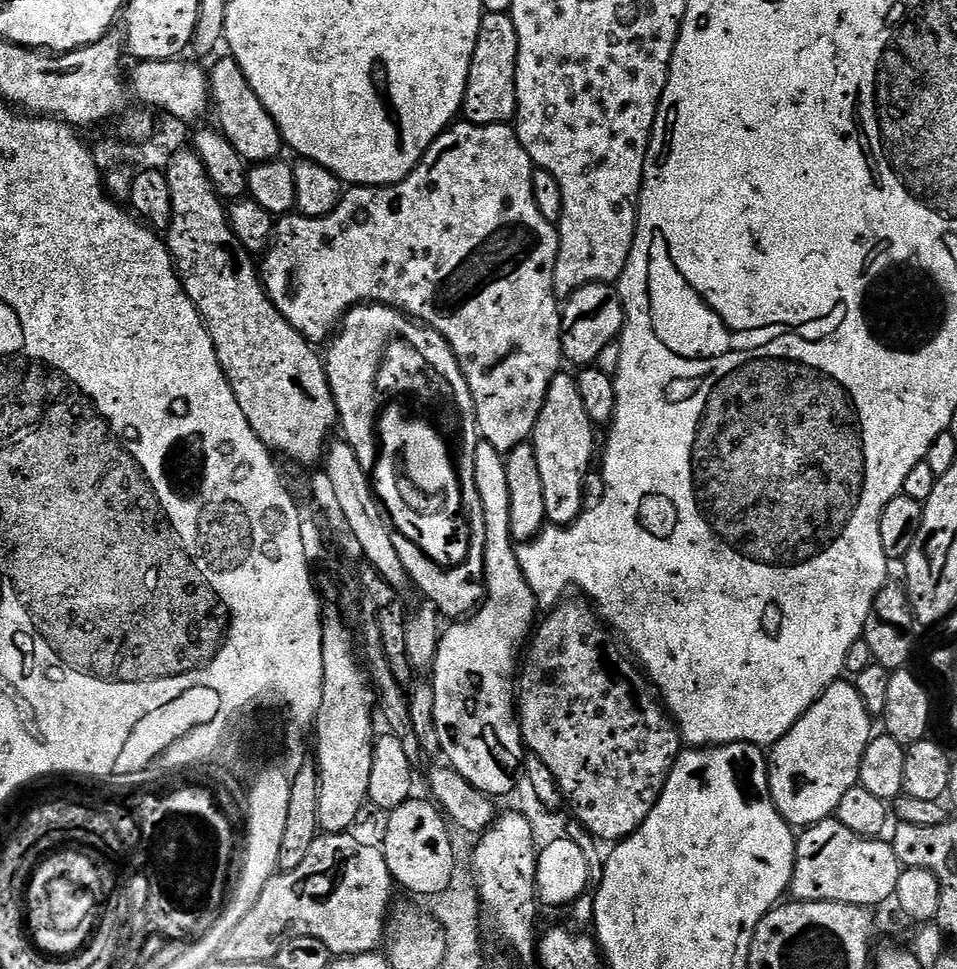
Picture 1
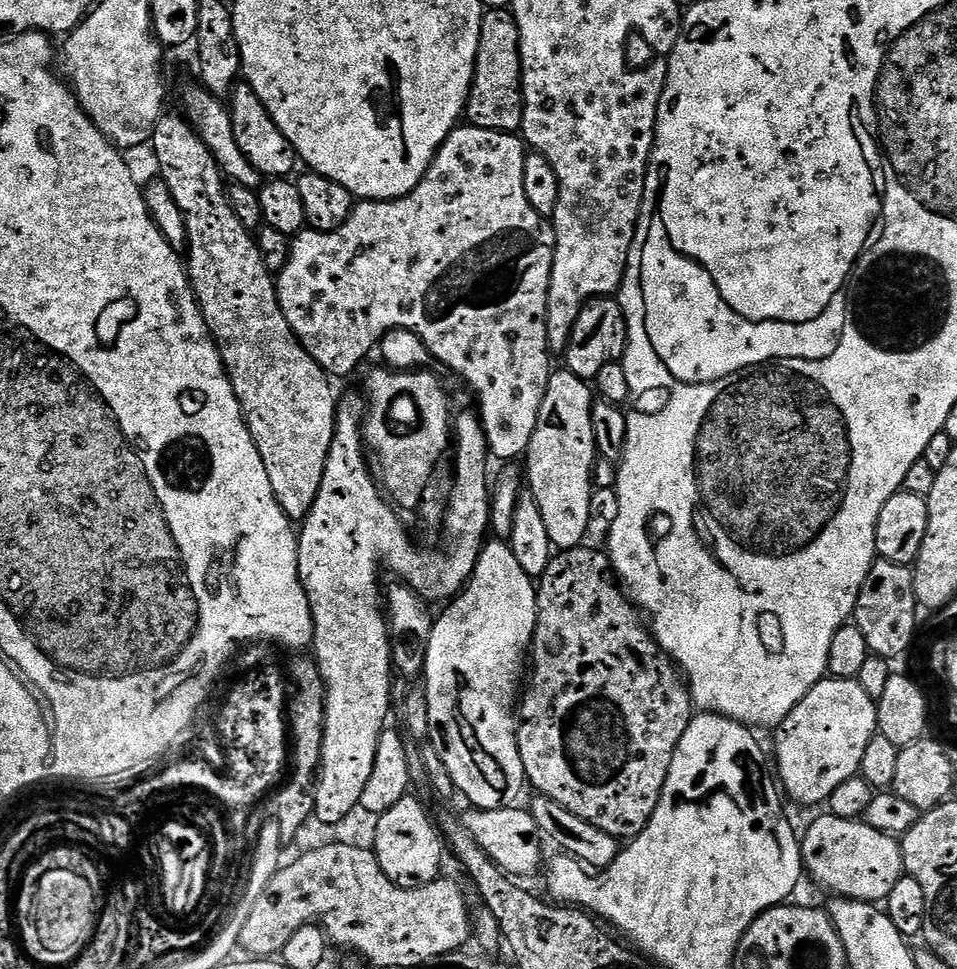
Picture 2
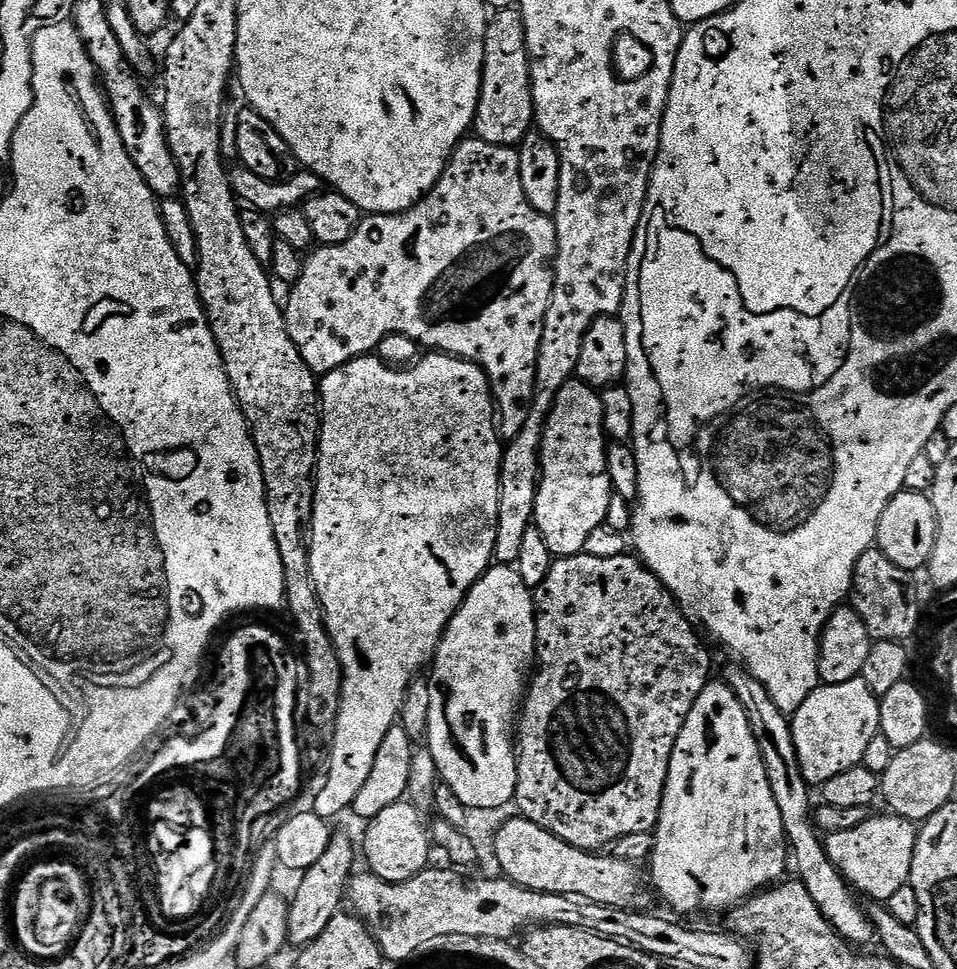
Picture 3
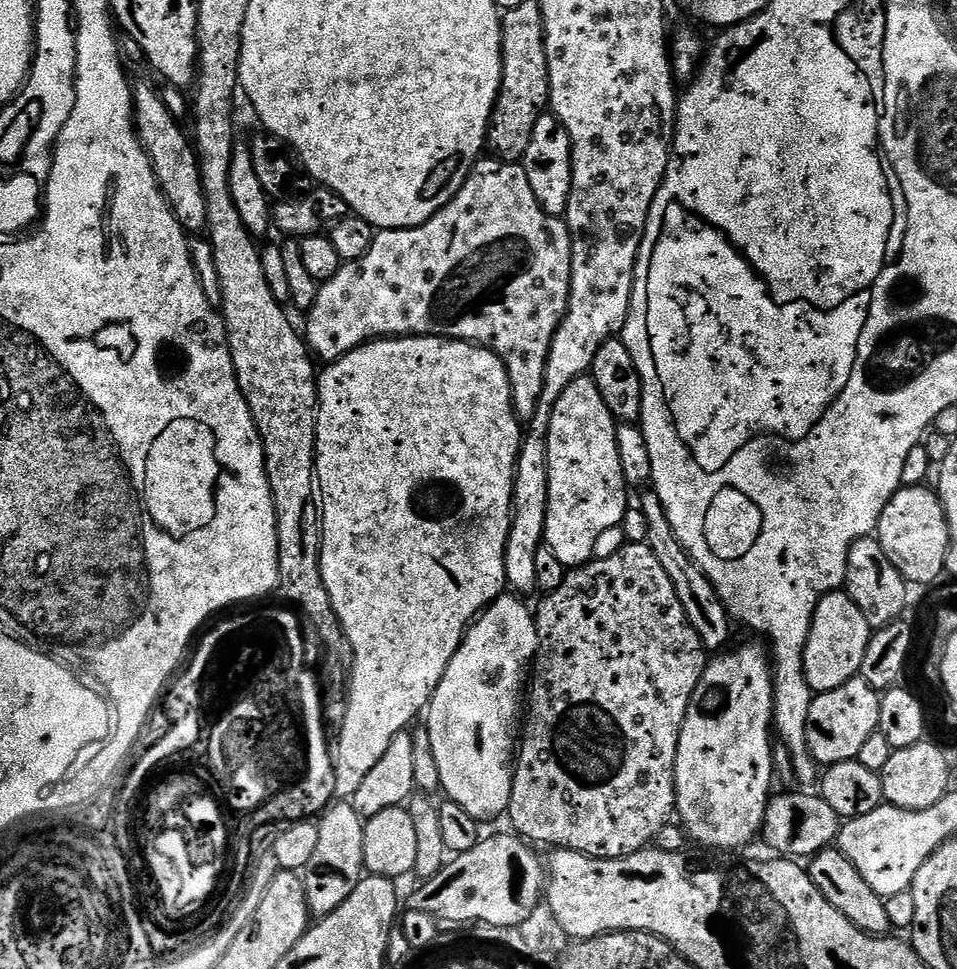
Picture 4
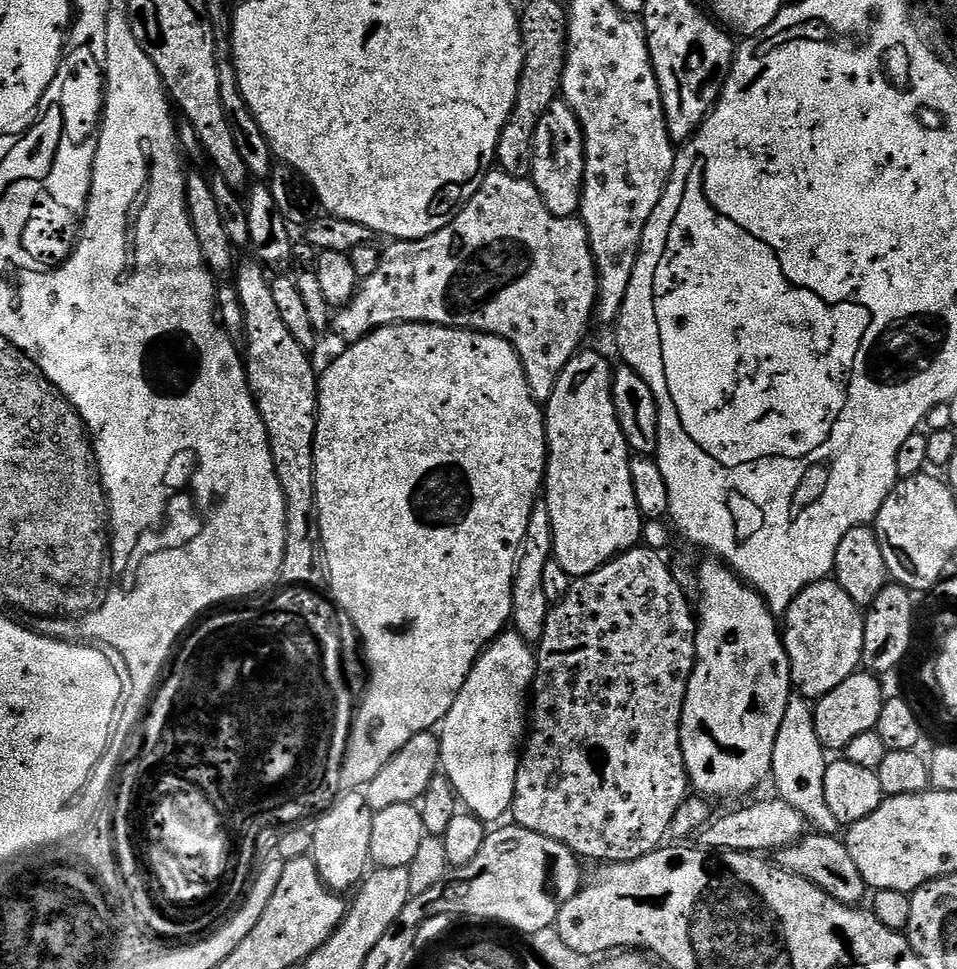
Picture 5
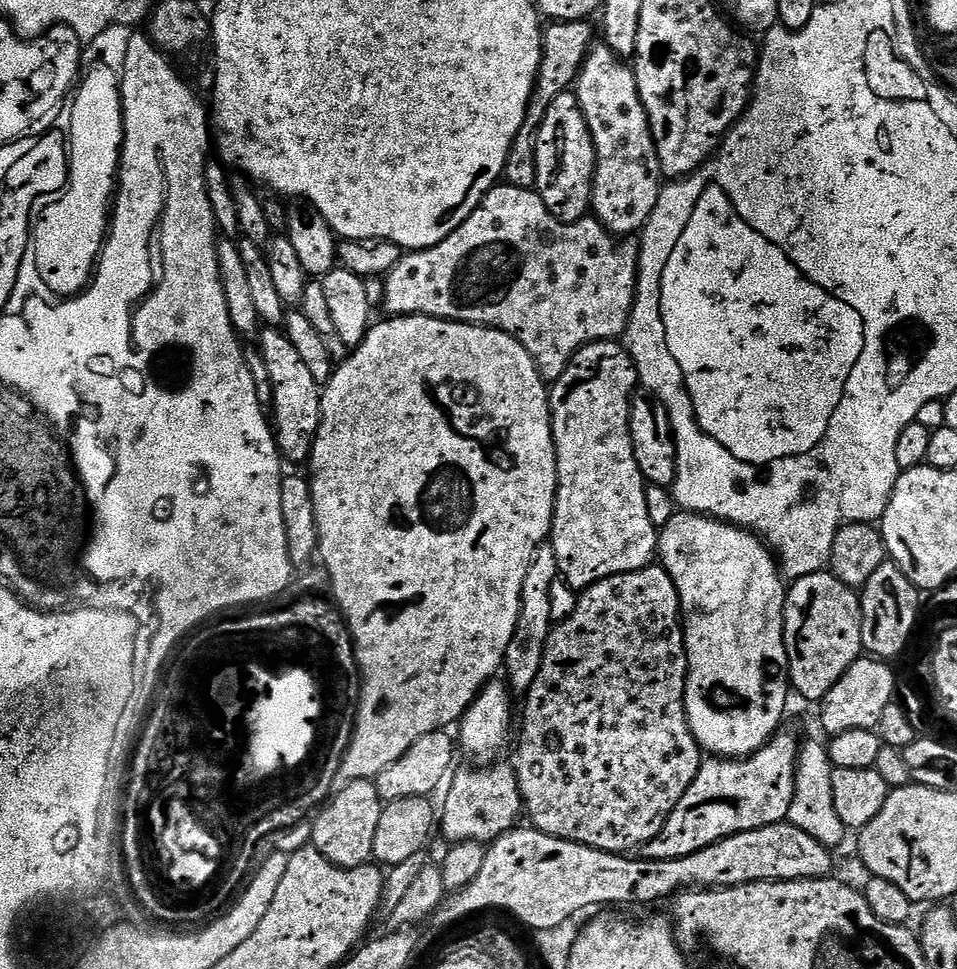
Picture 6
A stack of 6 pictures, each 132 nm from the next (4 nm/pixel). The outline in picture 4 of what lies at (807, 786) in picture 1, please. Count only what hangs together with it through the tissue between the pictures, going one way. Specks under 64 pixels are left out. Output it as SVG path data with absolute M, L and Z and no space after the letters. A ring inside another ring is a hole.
M857 678L830 690L813 695L810 714L806 722L808 753L817 765L827 766L859 757L866 738L880 726L881 693L871 688L863 678Z

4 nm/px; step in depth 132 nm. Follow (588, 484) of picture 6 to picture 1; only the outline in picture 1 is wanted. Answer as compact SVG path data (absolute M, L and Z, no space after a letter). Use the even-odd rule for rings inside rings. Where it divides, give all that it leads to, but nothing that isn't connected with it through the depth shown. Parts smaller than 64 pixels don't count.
M561 370L556 373L555 378L550 382L550 386L546 390L546 402L542 406L542 414L538 414L538 422L532 431L531 443L534 446L534 454L538 458L538 471L542 474L542 491L546 498L546 514L548 515L547 523L552 526L567 526L572 524L580 513L585 511L586 503L584 504L584 479L588 476L588 467L592 464L592 431L594 425L592 419L586 414L586 406L582 406L582 394L578 394L578 386L576 385L576 376L570 374L567 376L567 371Z

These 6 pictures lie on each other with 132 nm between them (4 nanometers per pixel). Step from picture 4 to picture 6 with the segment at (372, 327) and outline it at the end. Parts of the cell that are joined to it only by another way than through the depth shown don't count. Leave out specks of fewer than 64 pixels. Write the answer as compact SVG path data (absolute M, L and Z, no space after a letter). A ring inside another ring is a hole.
M501 182L495 188L491 188L482 198L482 202L438 246L433 248L421 248L412 250L405 254L390 270L388 275L383 277L385 284L385 296L382 301L382 308L385 308L389 317L394 316L432 316L436 320L458 320L461 324L478 324L481 326L491 326L500 332L505 332L513 336L530 353L536 361L536 369L540 371L540 377L546 382L555 382L572 360L572 355L585 344L595 344L597 342L612 342L623 337L628 331L628 323L632 317L632 308L636 305L636 279L640 273L640 249L632 242L618 242L617 237L606 231L601 226L600 221L595 218L585 218L573 224L564 224L550 210L546 210L546 202L542 202L539 192L531 188L516 188L513 184Z

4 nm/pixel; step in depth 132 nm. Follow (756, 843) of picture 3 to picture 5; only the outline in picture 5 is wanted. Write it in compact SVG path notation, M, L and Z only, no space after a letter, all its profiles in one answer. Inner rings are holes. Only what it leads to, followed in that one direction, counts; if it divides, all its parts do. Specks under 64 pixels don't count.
M715 559L708 561L698 571L698 593L700 592L700 608L698 604L698 623L696 626L696 665L690 674L690 682L684 699L684 709L680 719L680 741L684 765L688 771L688 782L693 789L696 788L701 797L716 800L732 800L735 796L748 796L763 780L769 779L774 758L774 742L778 738L778 730L782 726L782 718L786 714L788 701L793 699L792 671L788 655L784 649L784 637L777 617L768 609L768 604L756 593L751 584L740 579L727 564Z

